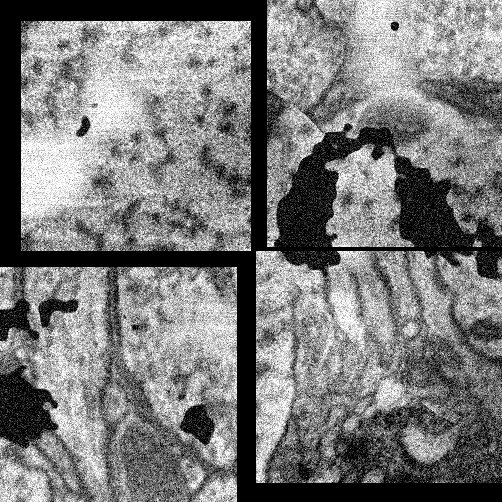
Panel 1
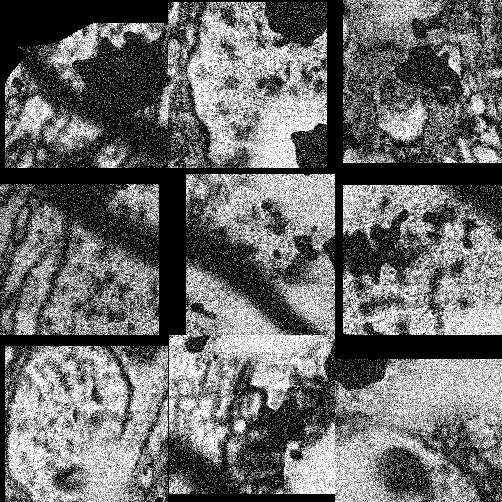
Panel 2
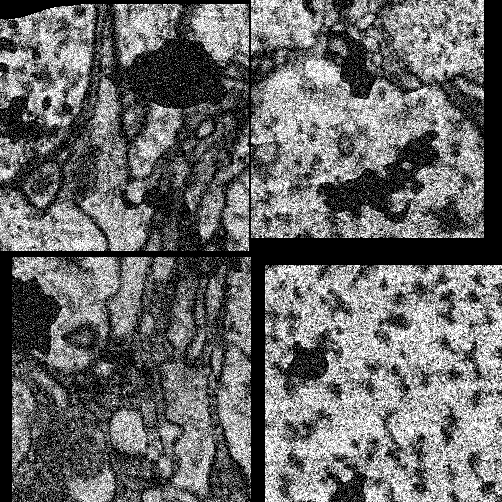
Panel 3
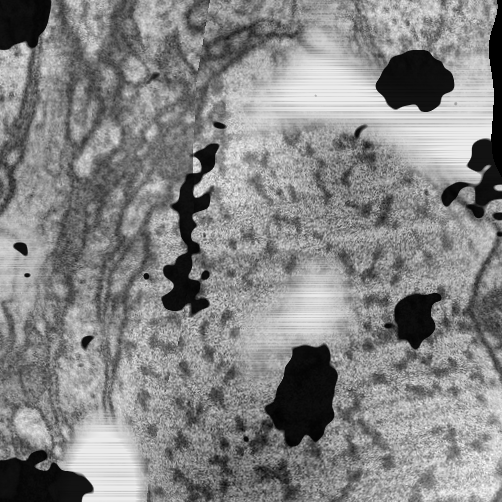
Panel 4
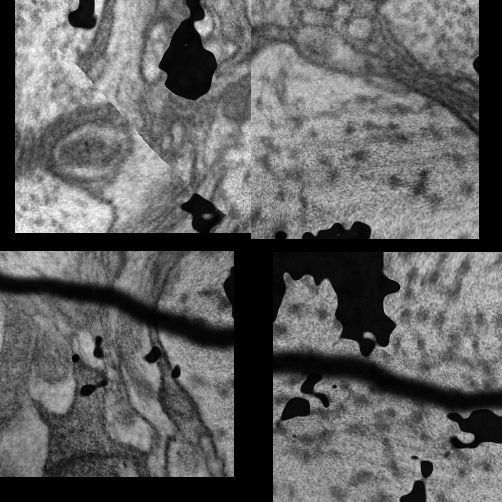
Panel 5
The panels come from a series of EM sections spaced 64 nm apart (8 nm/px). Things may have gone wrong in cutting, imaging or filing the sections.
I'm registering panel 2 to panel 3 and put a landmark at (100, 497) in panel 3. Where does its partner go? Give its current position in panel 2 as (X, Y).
(406, 130)

